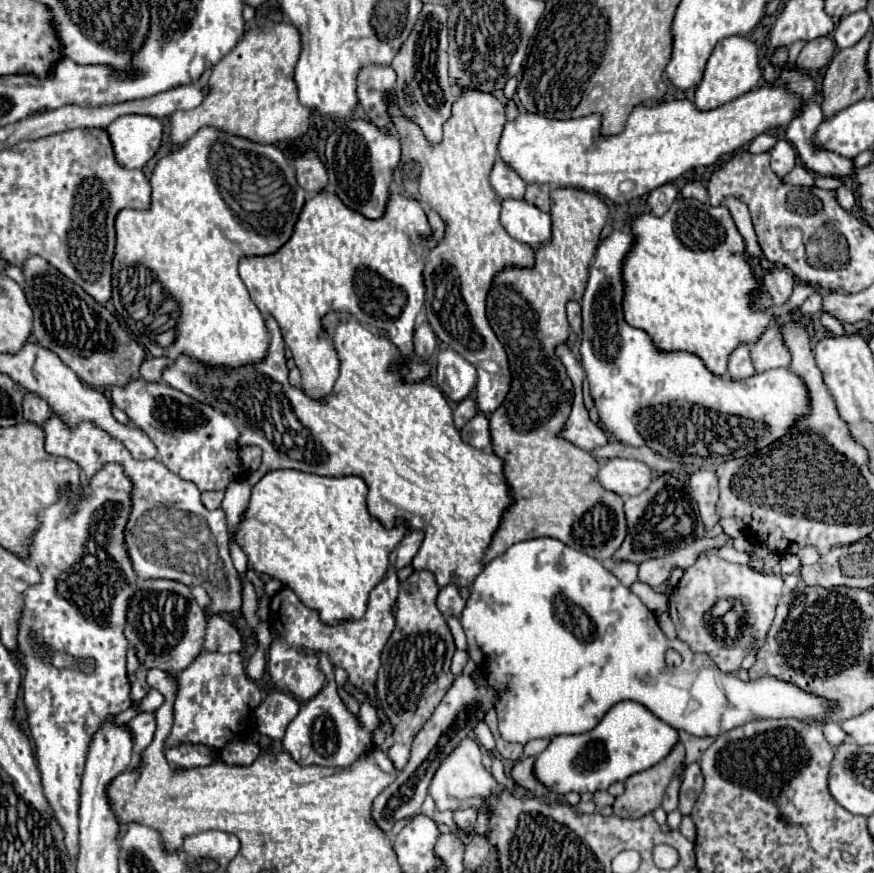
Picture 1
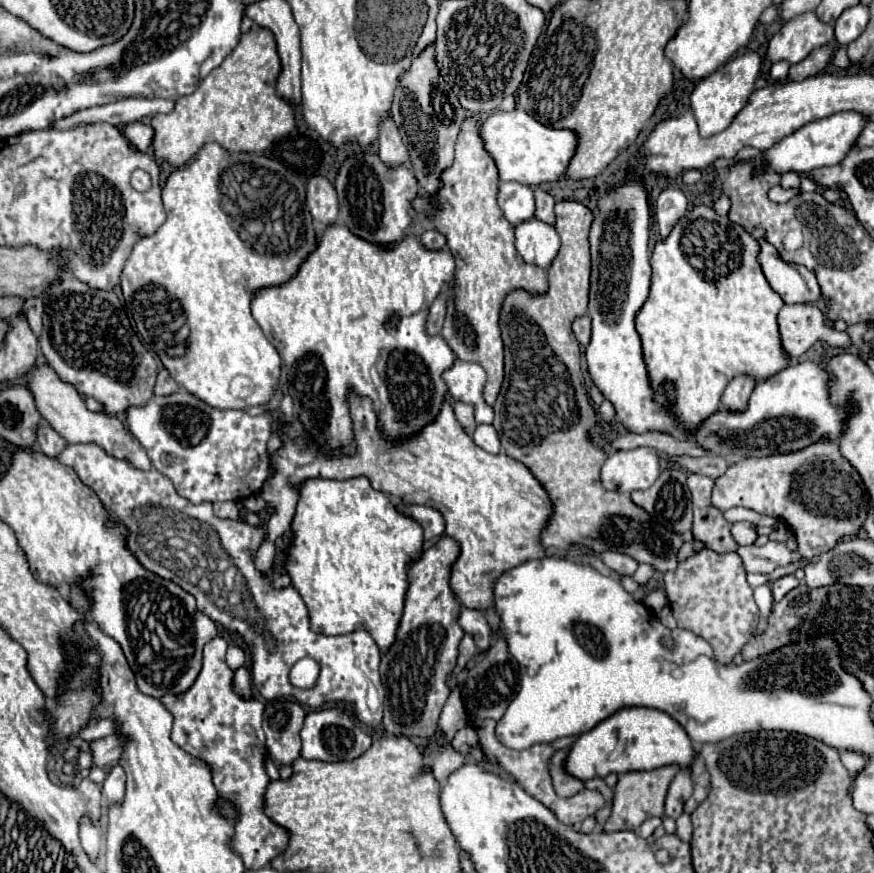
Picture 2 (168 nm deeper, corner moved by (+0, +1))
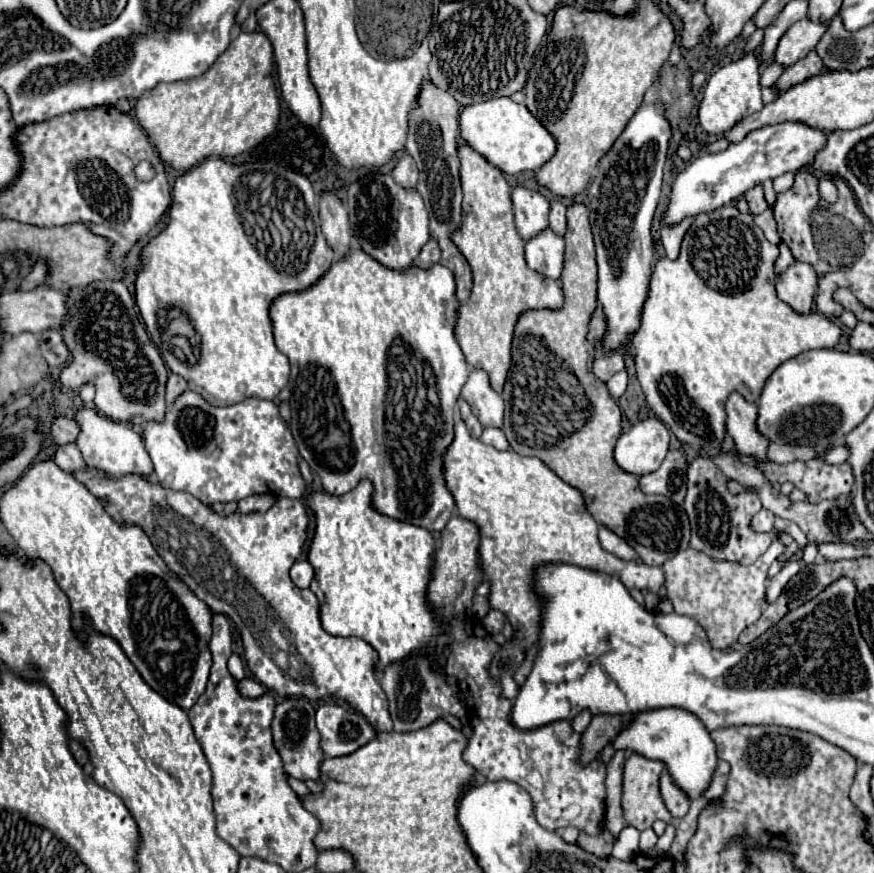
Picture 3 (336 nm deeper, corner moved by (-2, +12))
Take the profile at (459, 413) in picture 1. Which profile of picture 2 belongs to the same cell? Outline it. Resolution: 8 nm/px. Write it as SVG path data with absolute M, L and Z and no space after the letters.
M453 402L453 410L455 410L455 416L459 420L459 424L463 426L463 430L473 436L477 424L475 424L475 418L473 418L473 408L469 408L469 404L461 404L461 402Z

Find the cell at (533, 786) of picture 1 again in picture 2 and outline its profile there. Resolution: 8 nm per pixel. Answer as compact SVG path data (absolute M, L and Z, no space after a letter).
M565 748L565 750L559 750L555 752L555 756L551 758L549 762L549 768L551 768L551 776L553 776L553 786L555 786L555 792L559 796L573 796L577 794L579 790L583 790L583 780L571 776L567 770L565 770L565 760L567 760L567 754L569 754L571 748Z

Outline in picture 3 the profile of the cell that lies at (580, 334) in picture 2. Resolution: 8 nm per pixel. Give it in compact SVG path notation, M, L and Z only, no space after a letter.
M601 307L595 309L595 313L591 315L591 321L589 321L589 331L587 331L587 339L589 341L597 341L605 335L605 317L603 317L603 311Z

